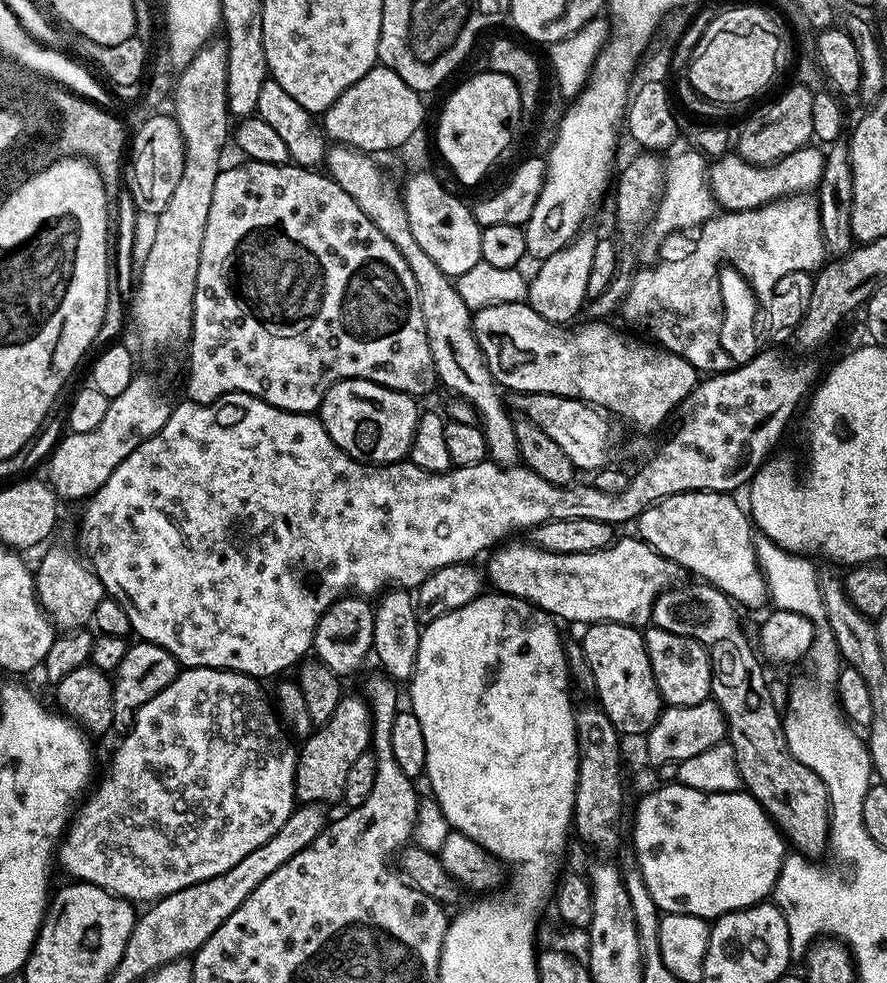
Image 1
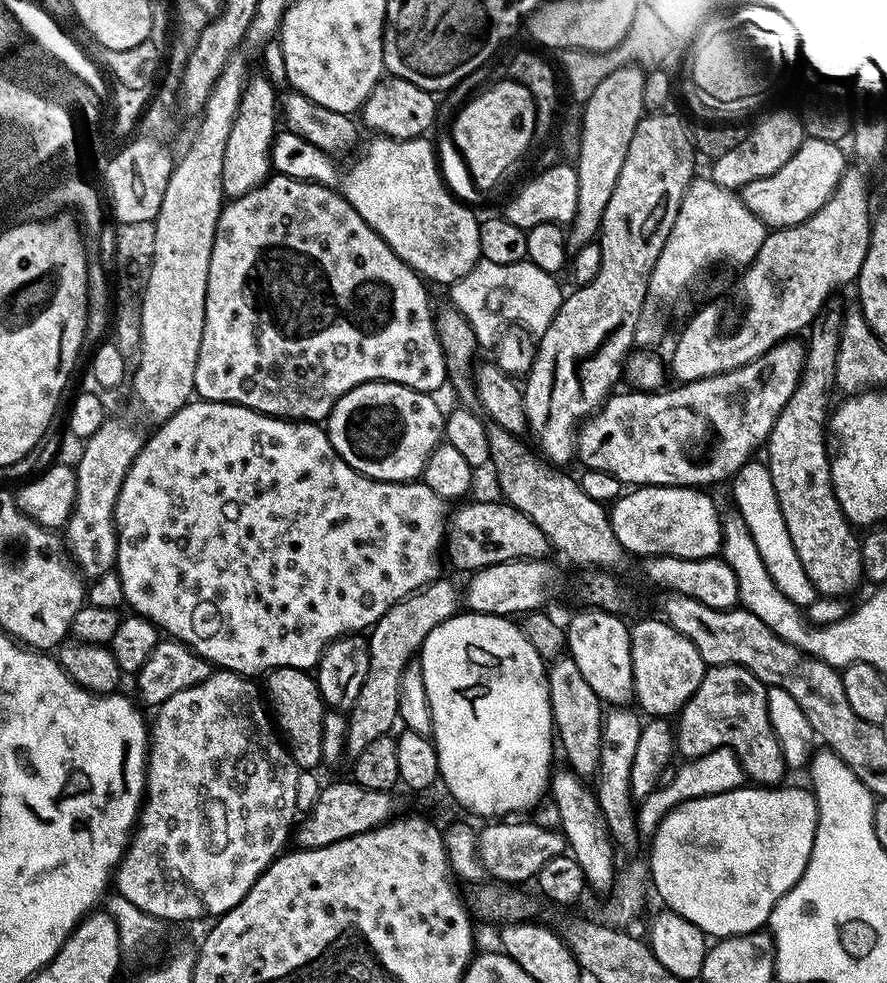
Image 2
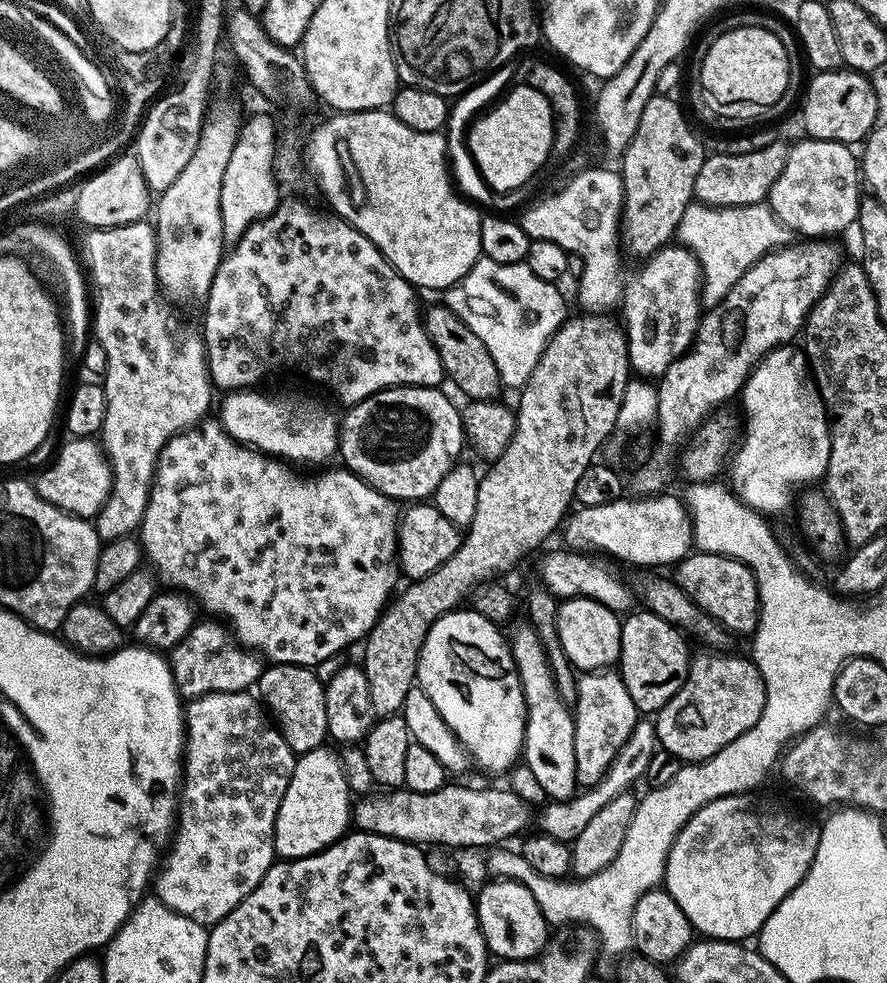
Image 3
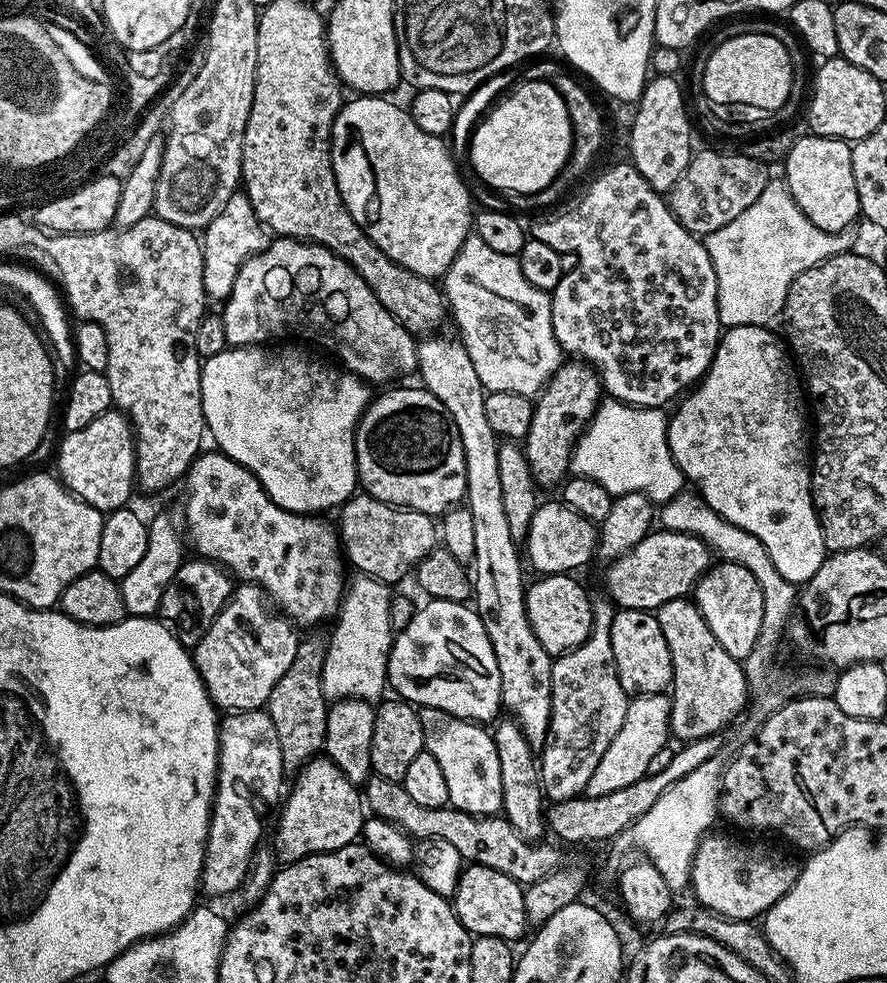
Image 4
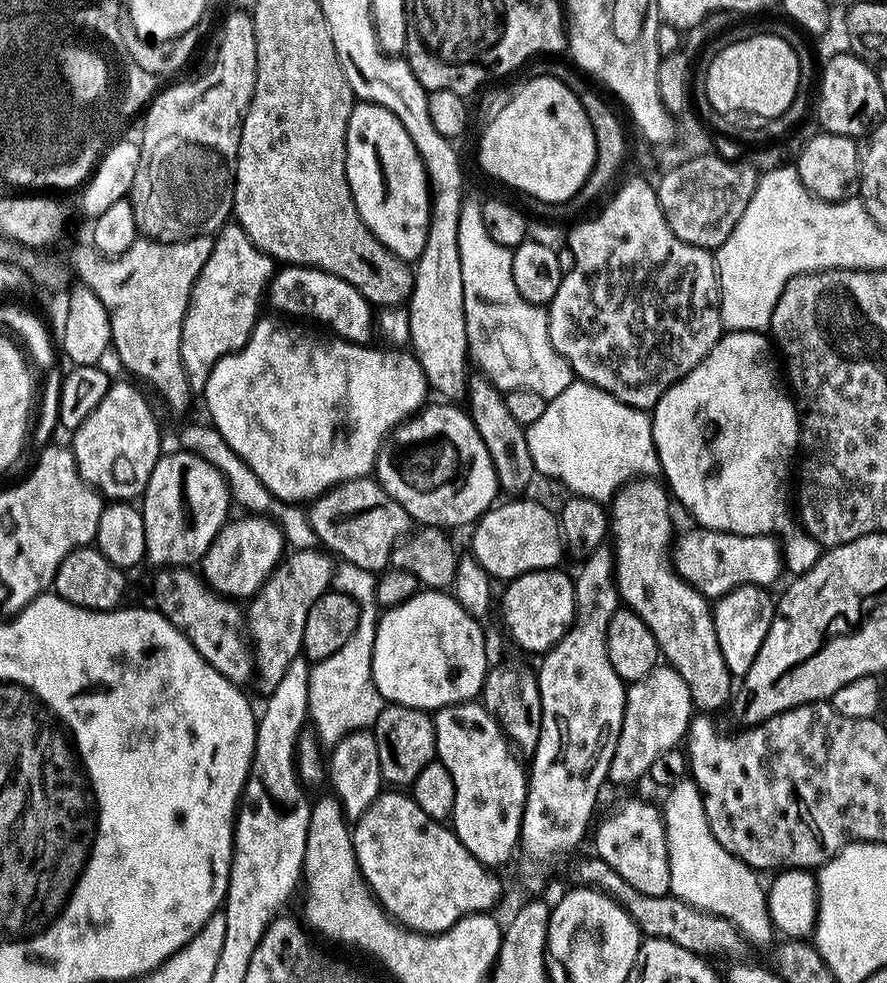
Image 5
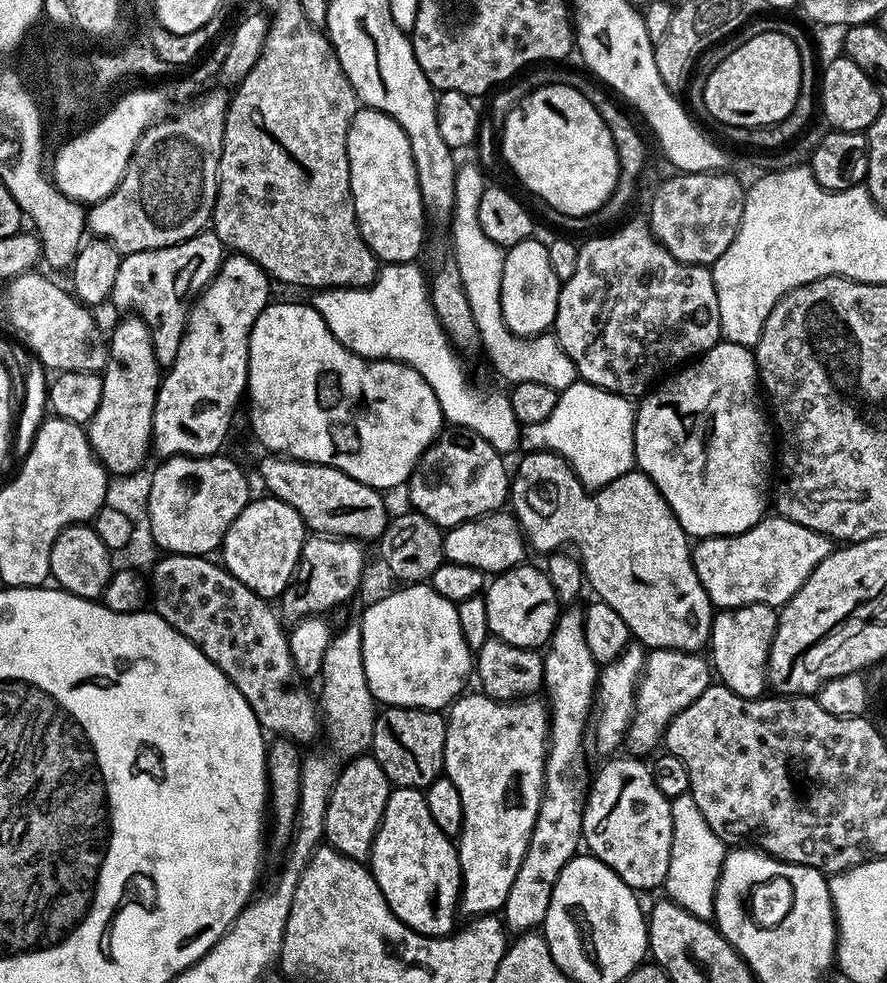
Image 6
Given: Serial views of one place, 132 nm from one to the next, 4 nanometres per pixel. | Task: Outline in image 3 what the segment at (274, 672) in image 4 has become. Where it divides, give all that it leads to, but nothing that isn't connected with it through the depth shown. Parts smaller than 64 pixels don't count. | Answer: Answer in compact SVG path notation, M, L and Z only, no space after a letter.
M204 618L195 624L166 656L181 697L205 696L211 692L246 692L257 683L262 660L257 653L236 643L235 636L223 623Z

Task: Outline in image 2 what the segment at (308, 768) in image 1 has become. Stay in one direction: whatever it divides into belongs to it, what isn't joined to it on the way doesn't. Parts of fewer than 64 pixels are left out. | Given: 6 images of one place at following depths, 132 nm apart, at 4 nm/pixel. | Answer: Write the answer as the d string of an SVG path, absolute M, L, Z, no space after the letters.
M437 578L425 588L419 588L417 592L407 596L405 600L400 600L386 614L382 614L380 621L372 625L367 633L368 653L370 654L370 670L366 670L366 682L362 682L362 690L358 694L358 699L354 701L354 706L348 711L348 747L346 749L349 757L355 758L362 754L367 744L374 742L374 738L382 738L393 731L392 727L398 724L398 686L402 680L402 670L406 670L408 661L419 653L424 645L426 634L434 630L442 622L446 622L451 616L457 615L462 608L462 592L459 587L455 588L450 581L445 578Z

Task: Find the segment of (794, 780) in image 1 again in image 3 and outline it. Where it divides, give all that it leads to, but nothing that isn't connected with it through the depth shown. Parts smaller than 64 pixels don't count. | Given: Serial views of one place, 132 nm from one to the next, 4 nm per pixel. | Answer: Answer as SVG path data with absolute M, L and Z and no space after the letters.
M704 650L701 653L701 656L693 655L692 663L688 665L686 682L682 682L682 690L678 690L678 694L674 694L674 698L670 698L670 702L666 702L666 706L662 706L654 716L659 747L677 756L682 762L705 760L718 754L718 750L734 742L738 734L746 734L746 730L750 730L750 726L758 722L766 706L764 679L751 659L724 656L728 654L721 654L716 650Z

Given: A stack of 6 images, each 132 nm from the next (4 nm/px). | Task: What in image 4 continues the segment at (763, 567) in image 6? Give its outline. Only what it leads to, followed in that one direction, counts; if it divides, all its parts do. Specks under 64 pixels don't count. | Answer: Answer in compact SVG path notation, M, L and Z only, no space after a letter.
M653 530L626 554L611 561L604 572L607 599L617 609L633 608L643 612L659 610L666 602L685 599L714 563L707 544L685 532Z

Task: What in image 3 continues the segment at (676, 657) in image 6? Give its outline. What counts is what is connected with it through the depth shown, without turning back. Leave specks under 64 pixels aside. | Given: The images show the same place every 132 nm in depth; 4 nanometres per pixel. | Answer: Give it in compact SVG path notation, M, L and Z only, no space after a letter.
M648 718L637 719L630 738L626 738L626 746L622 746L622 750L618 752L618 758L614 758L614 762L608 767L604 777L594 787L577 791L576 795L568 800L553 800L545 803L545 808L538 812L539 831L550 838L558 838L565 842L576 840L578 834L582 834L582 829L590 823L590 818L594 818L594 814L602 810L602 806L614 802L618 794L629 791L635 780L640 782L645 779L647 767L650 766L650 760L654 758L657 751L655 723Z

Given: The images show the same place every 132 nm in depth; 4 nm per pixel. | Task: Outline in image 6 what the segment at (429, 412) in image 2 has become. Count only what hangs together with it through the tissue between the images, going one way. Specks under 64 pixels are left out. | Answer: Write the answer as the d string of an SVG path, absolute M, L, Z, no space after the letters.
M467 430L453 431L453 436L441 435L436 443L430 445L407 485L408 500L415 511L422 513L430 522L437 524L441 530L455 528L457 524L465 524L468 520L476 520L505 507L510 496L510 472L504 469L505 457L490 446L480 436Z

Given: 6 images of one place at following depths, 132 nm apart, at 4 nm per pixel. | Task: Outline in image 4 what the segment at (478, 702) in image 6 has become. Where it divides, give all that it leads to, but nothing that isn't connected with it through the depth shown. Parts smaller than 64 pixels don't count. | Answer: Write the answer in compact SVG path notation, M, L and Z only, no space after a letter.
M420 708L419 714L424 751L434 754L446 777L448 804L471 816L497 815L504 806L502 770L498 770L498 750L494 750L491 731L483 723L463 720L446 710Z

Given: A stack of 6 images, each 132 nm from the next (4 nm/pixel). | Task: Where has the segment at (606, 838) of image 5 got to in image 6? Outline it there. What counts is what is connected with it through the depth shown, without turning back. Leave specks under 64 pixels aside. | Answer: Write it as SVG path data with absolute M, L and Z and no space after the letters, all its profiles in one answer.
M609 759L605 763L609 764L591 777L584 801L582 840L591 855L610 866L632 889L659 889L670 870L672 802L659 792L651 767L643 759L616 759Z

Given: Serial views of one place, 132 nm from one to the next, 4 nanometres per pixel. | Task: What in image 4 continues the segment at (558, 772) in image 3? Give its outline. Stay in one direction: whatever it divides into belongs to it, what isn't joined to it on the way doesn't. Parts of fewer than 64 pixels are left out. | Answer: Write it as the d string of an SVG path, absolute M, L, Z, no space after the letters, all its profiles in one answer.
M432 334L419 341L416 349L418 376L421 376L423 387L428 389L438 402L450 414L454 426L458 430L458 438L462 438L462 454L466 454L466 507L474 518L474 558L472 559L471 578L474 593L474 607L482 618L482 626L486 626L486 634L490 638L490 646L494 646L494 658L498 658L498 674L502 678L500 698L505 709L508 708L522 734L526 734L526 742L534 749L543 749L548 743L548 727L552 717L552 661L554 659L546 650L542 650L542 642L534 638L534 630L528 621L524 593L526 579L520 569L522 552L518 549L518 541L510 534L510 522L506 522L506 509L502 507L502 482L498 479L499 441L494 430L490 430L490 422L486 418L486 395L482 382L478 382L478 374L474 370L474 362L470 362L470 354L466 354L463 343L459 339Z

